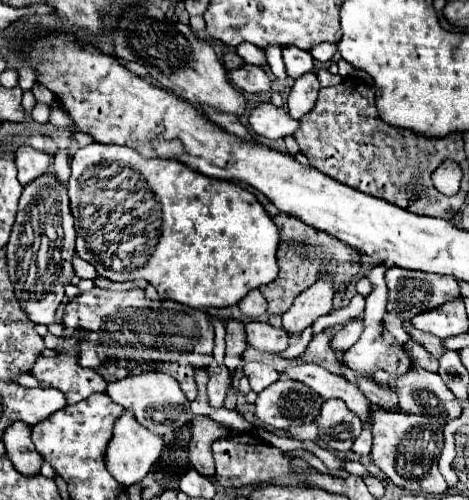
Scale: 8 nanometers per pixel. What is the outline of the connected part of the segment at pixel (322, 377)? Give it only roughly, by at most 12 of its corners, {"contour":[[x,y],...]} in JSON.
{"contour":[[314,362],[292,364],[286,378],[304,382],[324,400],[340,398],[368,420],[370,402],[342,376]]}

